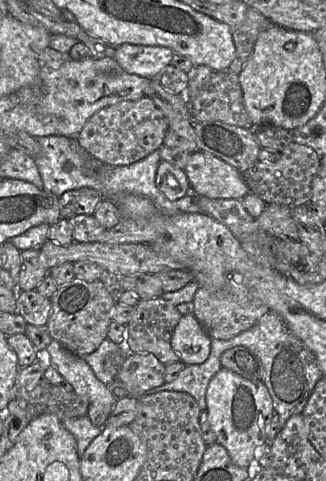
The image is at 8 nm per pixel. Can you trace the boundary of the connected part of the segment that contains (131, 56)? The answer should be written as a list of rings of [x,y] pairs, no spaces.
[[[122,44],[117,47],[113,58],[122,69],[150,80],[171,63],[174,52],[164,46]]]

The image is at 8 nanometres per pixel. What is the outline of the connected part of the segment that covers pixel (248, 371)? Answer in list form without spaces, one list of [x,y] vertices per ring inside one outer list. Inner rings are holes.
[[[235,346],[221,355],[221,366],[250,381],[263,381],[264,369],[259,357],[245,346]]]

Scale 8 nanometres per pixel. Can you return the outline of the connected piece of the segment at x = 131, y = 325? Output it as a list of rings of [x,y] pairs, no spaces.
[[[161,297],[140,299],[135,306],[134,314],[127,324],[126,341],[130,352],[151,353],[165,365],[181,361],[179,355],[172,348],[171,339],[182,316],[174,304]]]

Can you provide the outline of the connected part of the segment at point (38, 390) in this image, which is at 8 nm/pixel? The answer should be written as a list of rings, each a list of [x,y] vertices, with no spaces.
[[[45,379],[27,393],[26,416],[32,421],[42,414],[55,414],[61,421],[88,416],[90,403],[77,393],[49,383]]]

